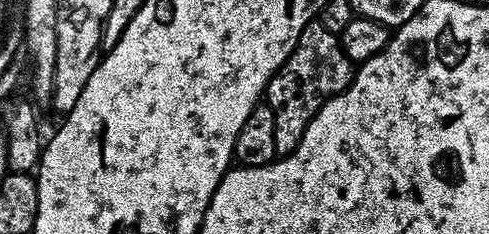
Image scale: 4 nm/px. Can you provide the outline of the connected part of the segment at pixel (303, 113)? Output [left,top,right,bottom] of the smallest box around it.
[263,22,355,156]

